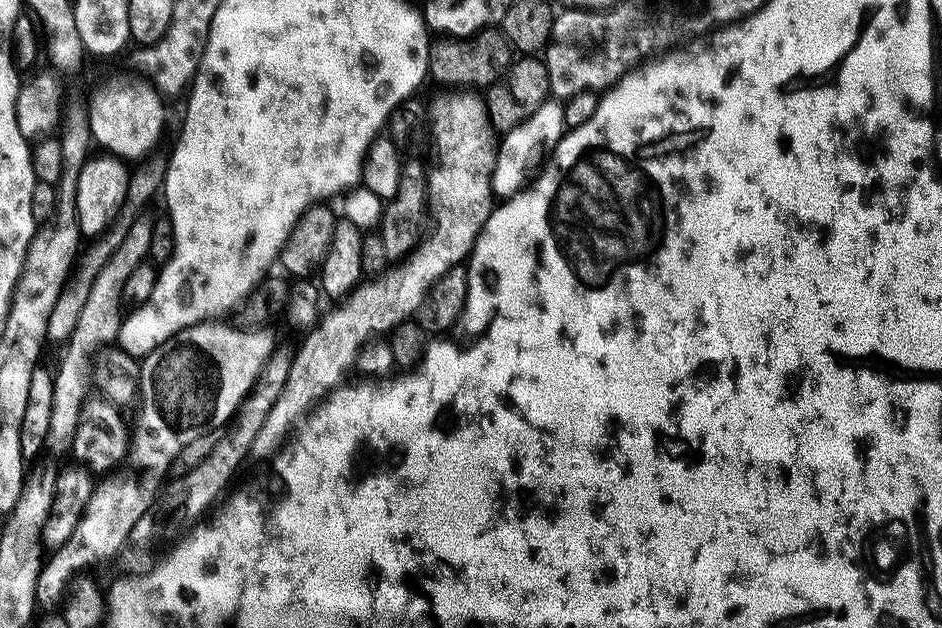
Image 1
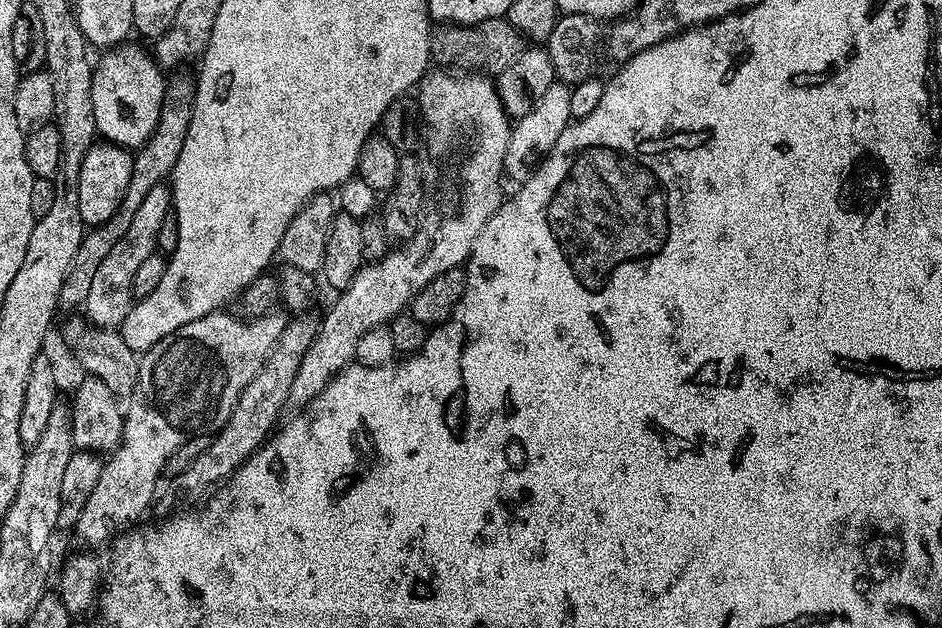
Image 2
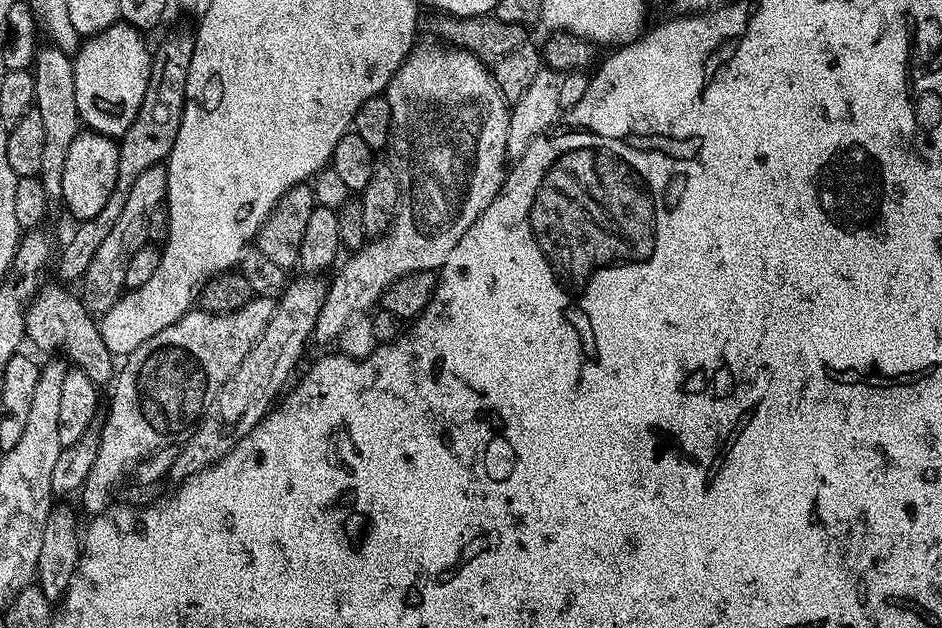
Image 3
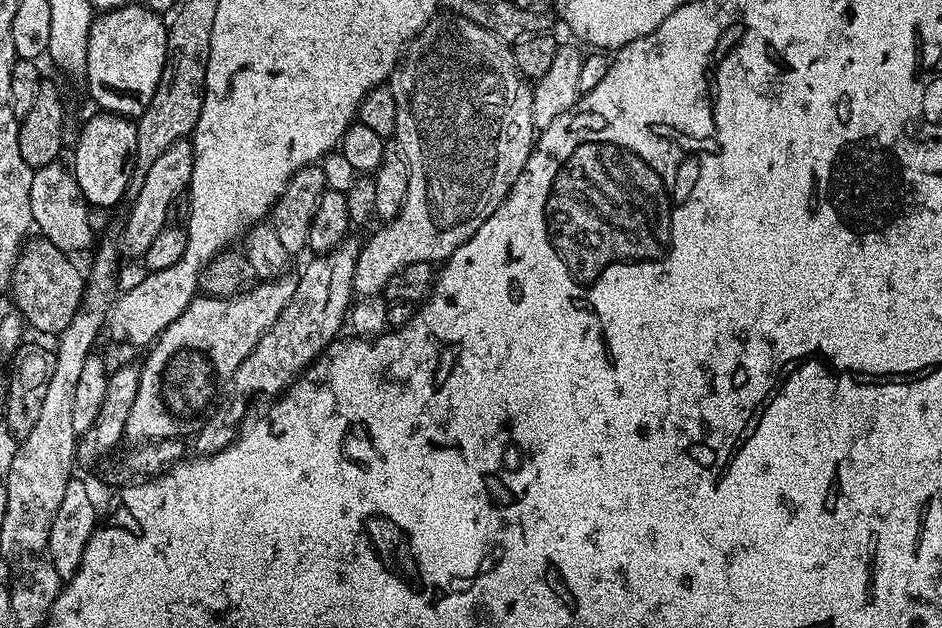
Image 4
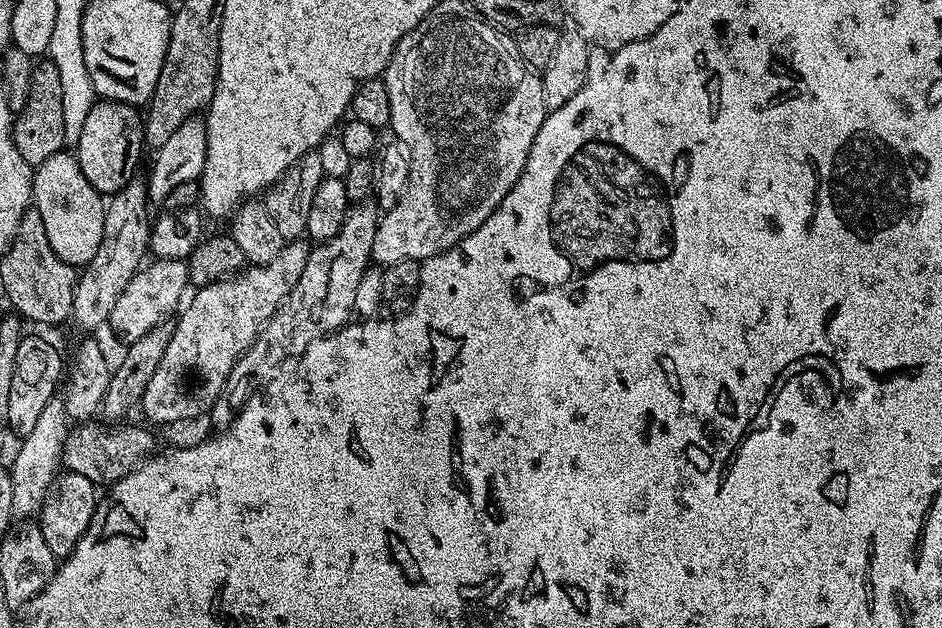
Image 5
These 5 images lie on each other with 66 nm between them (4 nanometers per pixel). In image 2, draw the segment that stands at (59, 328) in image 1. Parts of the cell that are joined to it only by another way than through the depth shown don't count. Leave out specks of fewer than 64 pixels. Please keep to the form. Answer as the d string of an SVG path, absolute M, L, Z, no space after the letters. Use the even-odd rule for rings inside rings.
M184 70L177 71L176 76L167 81L162 98L162 110L158 114L158 126L150 134L145 144L135 149L132 158L132 173L130 174L130 186L114 214L106 222L89 227L84 233L82 242L78 246L78 254L74 254L74 262L70 262L70 270L66 270L66 278L62 282L62 290L58 294L58 305L61 309L77 308L84 303L84 299L90 294L90 285L94 283L94 274L98 266L102 266L102 258L110 254L114 242L126 234L126 226L130 226L130 218L134 218L138 206L142 206L142 198L150 194L154 186L167 181L172 175L172 167L176 165L176 158L182 148L182 142L186 140L186 130L190 126L192 117L192 103L196 97L196 82Z

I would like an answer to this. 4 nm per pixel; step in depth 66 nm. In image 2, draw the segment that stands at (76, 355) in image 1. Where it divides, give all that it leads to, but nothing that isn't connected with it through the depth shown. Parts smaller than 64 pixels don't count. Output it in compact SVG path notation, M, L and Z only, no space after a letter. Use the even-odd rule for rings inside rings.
M160 183L142 198L142 206L138 206L134 218L130 218L130 226L126 226L126 234L114 242L110 254L102 258L102 266L94 274L94 283L90 285L90 294L82 305L83 311L88 311L88 316L97 328L115 329L123 324L129 308L134 303L133 284L138 266L146 259L153 259L157 251L156 239L162 222L172 212L172 189L167 183Z

